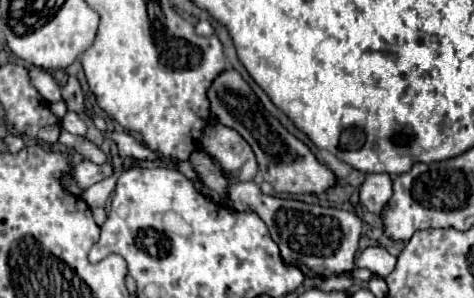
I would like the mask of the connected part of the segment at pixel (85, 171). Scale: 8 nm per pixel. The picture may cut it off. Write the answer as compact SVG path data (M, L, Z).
M83 160L81 164L75 166L73 178L75 178L75 182L77 182L83 190L87 190L89 186L93 186L93 184L97 184L99 180L107 178L111 172L113 172L113 166L111 166L111 164L101 164L101 166L99 166L99 164L93 164L91 160Z

